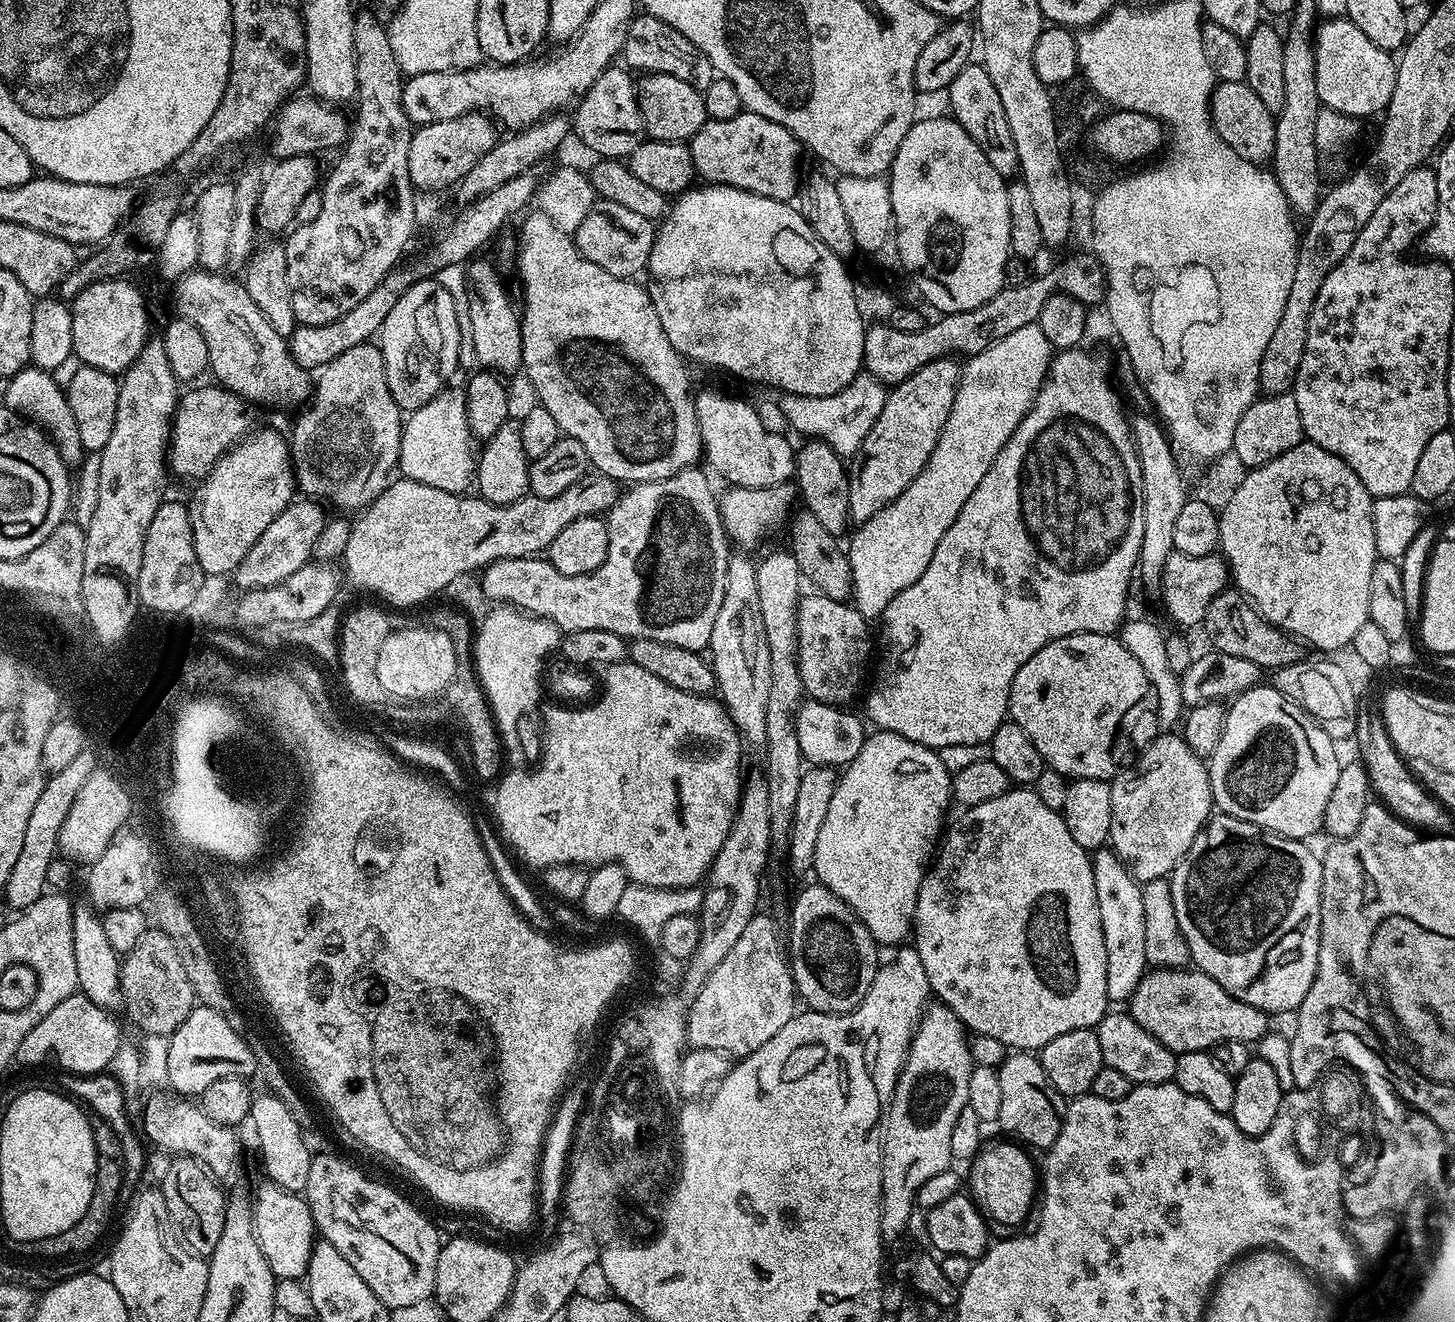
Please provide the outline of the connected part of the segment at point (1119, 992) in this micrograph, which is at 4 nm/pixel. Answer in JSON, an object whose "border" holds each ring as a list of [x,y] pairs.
{"border":[[[1105,846],[1092,856],[1094,870],[1094,890],[1098,894],[1098,914],[1102,918],[1102,938],[1106,938],[1106,994],[1109,1001],[1131,1001],[1138,982],[1150,965],[1146,958],[1146,921],[1142,918],[1141,885],[1128,873],[1128,868],[1122,863],[1111,847]]]}

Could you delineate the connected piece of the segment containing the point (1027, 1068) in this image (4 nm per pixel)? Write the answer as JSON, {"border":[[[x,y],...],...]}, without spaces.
{"border":[[[1028,1050],[1009,1051],[1000,1063],[998,1083],[1002,1089],[1002,1107],[998,1113],[999,1127],[1004,1127],[1012,1135],[1009,1137],[1015,1138],[1029,1149],[1051,1148],[1064,1125],[1066,1097],[1054,1090],[1050,1078],[1046,1078],[1046,1070],[1042,1070],[1039,1055]]]}

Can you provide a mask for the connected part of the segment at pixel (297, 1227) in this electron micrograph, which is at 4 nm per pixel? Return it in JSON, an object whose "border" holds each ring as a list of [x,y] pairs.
{"border":[[[264,1182],[254,1195],[252,1221],[256,1227],[258,1246],[266,1256],[266,1262],[270,1262],[270,1270],[277,1281],[300,1280],[307,1273],[312,1246],[318,1236],[307,1199],[279,1188],[277,1184]]]}

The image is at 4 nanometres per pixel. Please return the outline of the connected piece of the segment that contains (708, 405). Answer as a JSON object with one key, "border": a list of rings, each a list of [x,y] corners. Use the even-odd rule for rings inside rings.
{"border":[[[724,392],[695,393],[696,417],[704,443],[703,459],[729,485],[738,488],[773,488],[787,484],[796,474],[797,449],[787,435],[770,434],[758,419],[755,407]]]}

